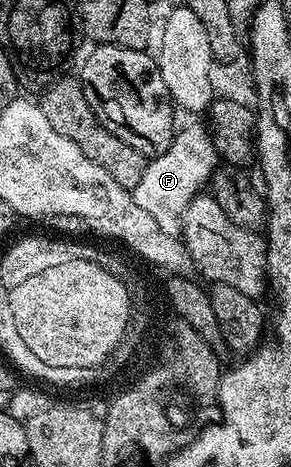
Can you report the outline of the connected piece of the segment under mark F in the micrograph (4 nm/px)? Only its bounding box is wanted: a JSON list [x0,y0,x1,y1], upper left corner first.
[130,123,218,237]

